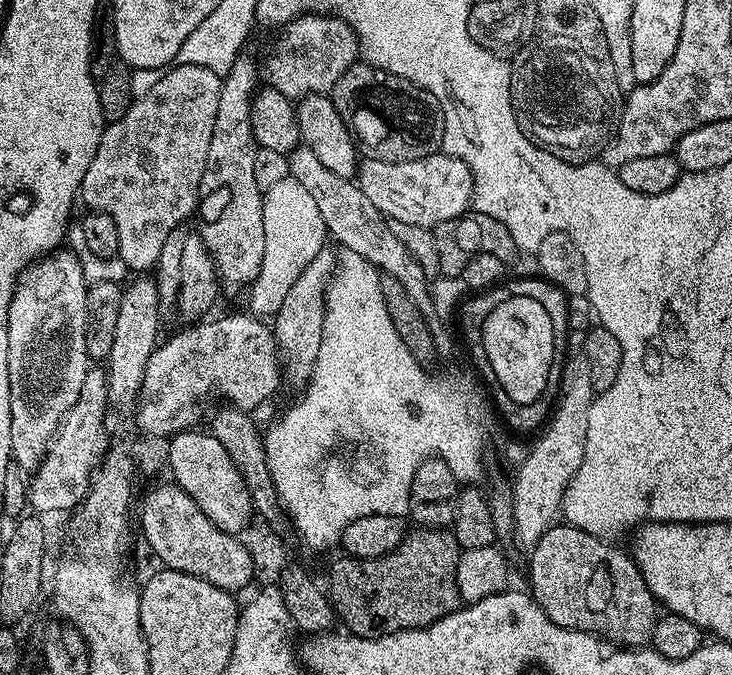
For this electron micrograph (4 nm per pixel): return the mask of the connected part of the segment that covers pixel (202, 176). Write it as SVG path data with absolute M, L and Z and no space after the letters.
M176 64L160 75L164 74L143 89L141 100L140 97L133 99L130 110L126 110L122 118L111 121L105 127L94 162L90 162L90 170L86 170L86 178L82 178L80 183L79 199L82 204L84 200L85 209L105 212L114 218L120 243L118 259L136 274L147 273L144 272L147 268L148 271L155 269L170 232L183 225L191 212L193 215L197 211L202 196L200 183L205 183L208 171L214 118L218 118L222 78L214 74L214 70L206 70L206 66Z

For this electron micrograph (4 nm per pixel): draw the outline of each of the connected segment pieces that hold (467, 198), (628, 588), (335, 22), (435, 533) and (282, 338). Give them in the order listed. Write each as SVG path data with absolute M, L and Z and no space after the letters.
M437 154L421 160L410 162L390 162L383 158L368 160L359 165L358 185L374 206L378 208L389 221L410 222L423 228L432 228L447 220L455 220L469 211L472 202L472 172L466 162L457 160L454 156Z
M567 522L553 523L538 538L530 550L528 560L528 584L530 595L554 623L563 628L576 628L590 632L613 645L637 649L652 639L652 631L658 619L658 601L642 578L639 566L627 551L615 548L607 539L583 532Z
M305 14L283 25L280 41L276 44L276 61L265 68L263 65L263 75L264 72L268 75L267 83L293 102L299 101L301 96L331 93L338 78L342 78L361 55L360 43L352 27L339 15L324 15Z
M413 527L405 535L404 541L399 544L394 551L385 556L379 556L373 560L357 560L355 558L343 558L344 560L336 560L332 564L332 569L328 572L328 584L326 583L326 591L332 601L332 606L338 613L339 619L344 619L343 627L347 629L353 636L361 636L362 638L374 638L378 634L386 632L405 632L408 628L427 628L429 624L433 624L435 620L441 620L443 616L448 616L451 612L457 611L461 607L460 591L456 585L456 567L460 561L461 547L456 541L456 536L448 528L422 528Z
M325 246L315 258L298 274L294 286L285 292L282 306L274 313L274 339L278 353L278 363L285 385L303 389L311 381L312 371L316 368L318 350L322 346L322 330L324 329L324 314L328 282L336 270L337 253L331 252L331 247Z

